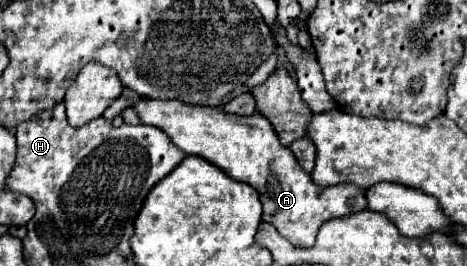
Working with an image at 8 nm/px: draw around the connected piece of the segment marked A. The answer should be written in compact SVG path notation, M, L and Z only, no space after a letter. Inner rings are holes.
M141 99L135 105L141 123L163 129L175 145L197 157L207 157L209 163L219 167L235 181L243 181L259 191L263 203L263 221L271 223L285 239L295 247L315 245L319 227L335 217L353 215L367 209L365 189L351 183L339 183L333 187L319 187L301 169L293 153L279 143L271 123L255 113L251 117L229 115L217 107L185 105L181 101L157 101Z

